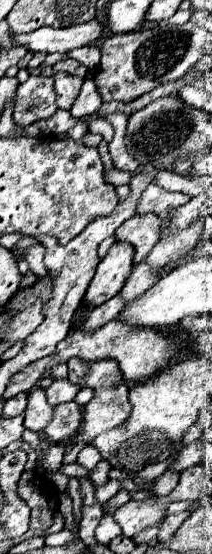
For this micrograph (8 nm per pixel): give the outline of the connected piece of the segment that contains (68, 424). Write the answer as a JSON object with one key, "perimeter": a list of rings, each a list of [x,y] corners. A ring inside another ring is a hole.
{"perimeter":[[[71,401],[53,409],[53,419],[43,429],[51,443],[67,443],[81,427],[81,407]]]}

